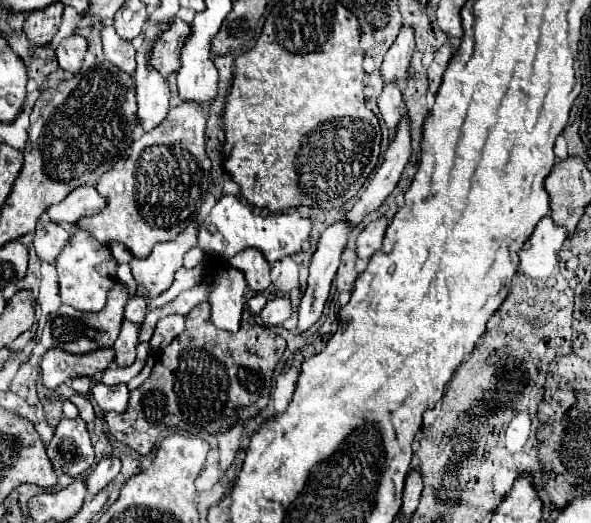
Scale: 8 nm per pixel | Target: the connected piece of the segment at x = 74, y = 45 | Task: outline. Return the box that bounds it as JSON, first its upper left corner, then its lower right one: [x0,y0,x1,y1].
[55,35,89,73]

